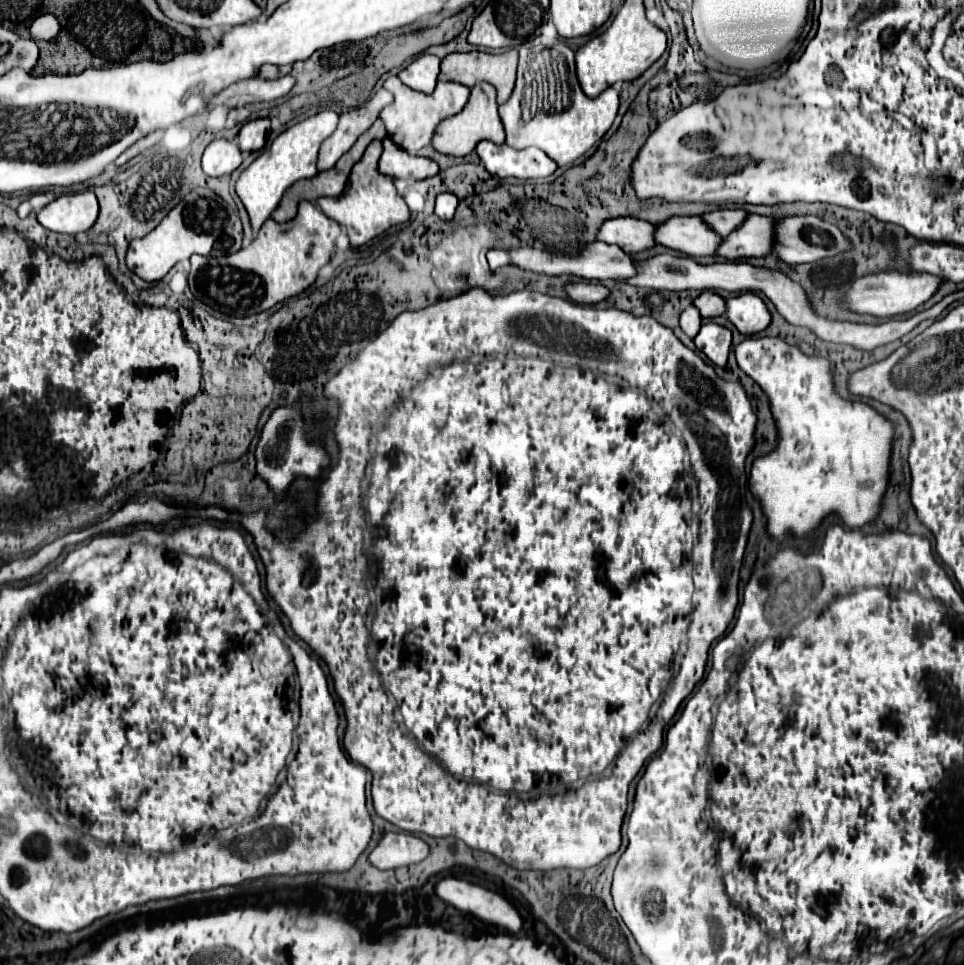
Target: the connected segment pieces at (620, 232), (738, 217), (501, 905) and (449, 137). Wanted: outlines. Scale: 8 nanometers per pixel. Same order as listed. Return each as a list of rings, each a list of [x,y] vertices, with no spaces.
[[[616,217],[602,223],[598,239],[604,243],[614,243],[626,249],[626,253],[640,253],[656,245],[654,231],[656,225],[648,221],[634,217]]]
[[[718,209],[702,215],[702,219],[720,235],[730,235],[734,229],[738,229],[738,225],[742,225],[746,217],[748,217],[748,211],[744,209]]]
[[[446,877],[440,883],[436,883],[436,895],[442,901],[454,905],[456,909],[472,913],[486,923],[500,925],[510,933],[518,933],[522,927],[518,911],[502,895],[488,891],[480,885]]]
[[[478,83],[472,87],[472,93],[470,93],[468,103],[464,105],[462,113],[456,113],[454,117],[446,117],[446,121],[442,121],[442,125],[438,125],[438,129],[434,131],[434,137],[432,137],[432,147],[444,155],[464,157],[464,155],[472,153],[476,143],[482,139],[488,139],[498,145],[504,143],[504,127],[498,117],[496,89],[490,83]]]

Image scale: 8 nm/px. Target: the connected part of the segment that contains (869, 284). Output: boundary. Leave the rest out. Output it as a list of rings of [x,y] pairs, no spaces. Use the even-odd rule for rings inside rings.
[[[884,271],[860,277],[850,289],[846,291],[846,307],[856,313],[868,313],[876,317],[894,317],[900,313],[908,313],[918,305],[926,303],[942,283],[940,277],[930,273],[898,273],[898,271]]]

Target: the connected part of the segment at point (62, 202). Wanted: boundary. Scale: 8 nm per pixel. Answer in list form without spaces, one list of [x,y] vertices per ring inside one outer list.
[[[92,191],[60,195],[38,213],[38,221],[46,229],[68,235],[88,231],[96,219],[98,219],[98,199]]]

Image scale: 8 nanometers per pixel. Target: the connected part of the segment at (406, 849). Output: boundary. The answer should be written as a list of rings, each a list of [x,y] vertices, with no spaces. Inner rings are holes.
[[[384,833],[368,861],[378,869],[398,869],[420,863],[428,855],[428,845],[408,833]]]

